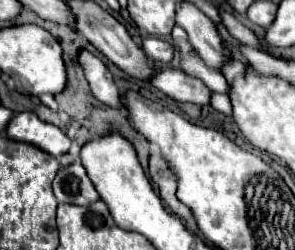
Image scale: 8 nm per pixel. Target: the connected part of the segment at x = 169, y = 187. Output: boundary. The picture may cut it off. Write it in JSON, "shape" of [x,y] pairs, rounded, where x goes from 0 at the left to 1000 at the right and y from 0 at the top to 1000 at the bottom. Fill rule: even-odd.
{"shape":[[[532,596],[512,604],[512,628],[505,628],[505,700],[525,724],[525,740],[539,748],[539,780],[573,820],[580,852],[593,852],[614,876],[641,876],[647,844],[593,780],[600,772],[600,716],[573,684],[566,644],[546,636],[546,612]]]}

